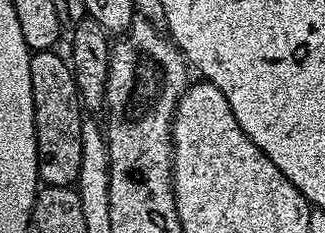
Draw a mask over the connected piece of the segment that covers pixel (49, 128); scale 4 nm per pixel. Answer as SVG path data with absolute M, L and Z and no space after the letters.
M58 51L31 52L29 62L29 78L33 90L35 103L35 141L39 155L39 179L47 186L61 186L62 188L74 185L81 170L82 140L81 130L84 115L79 114L81 97L75 85L75 75L71 73L71 65L66 59L58 56Z

